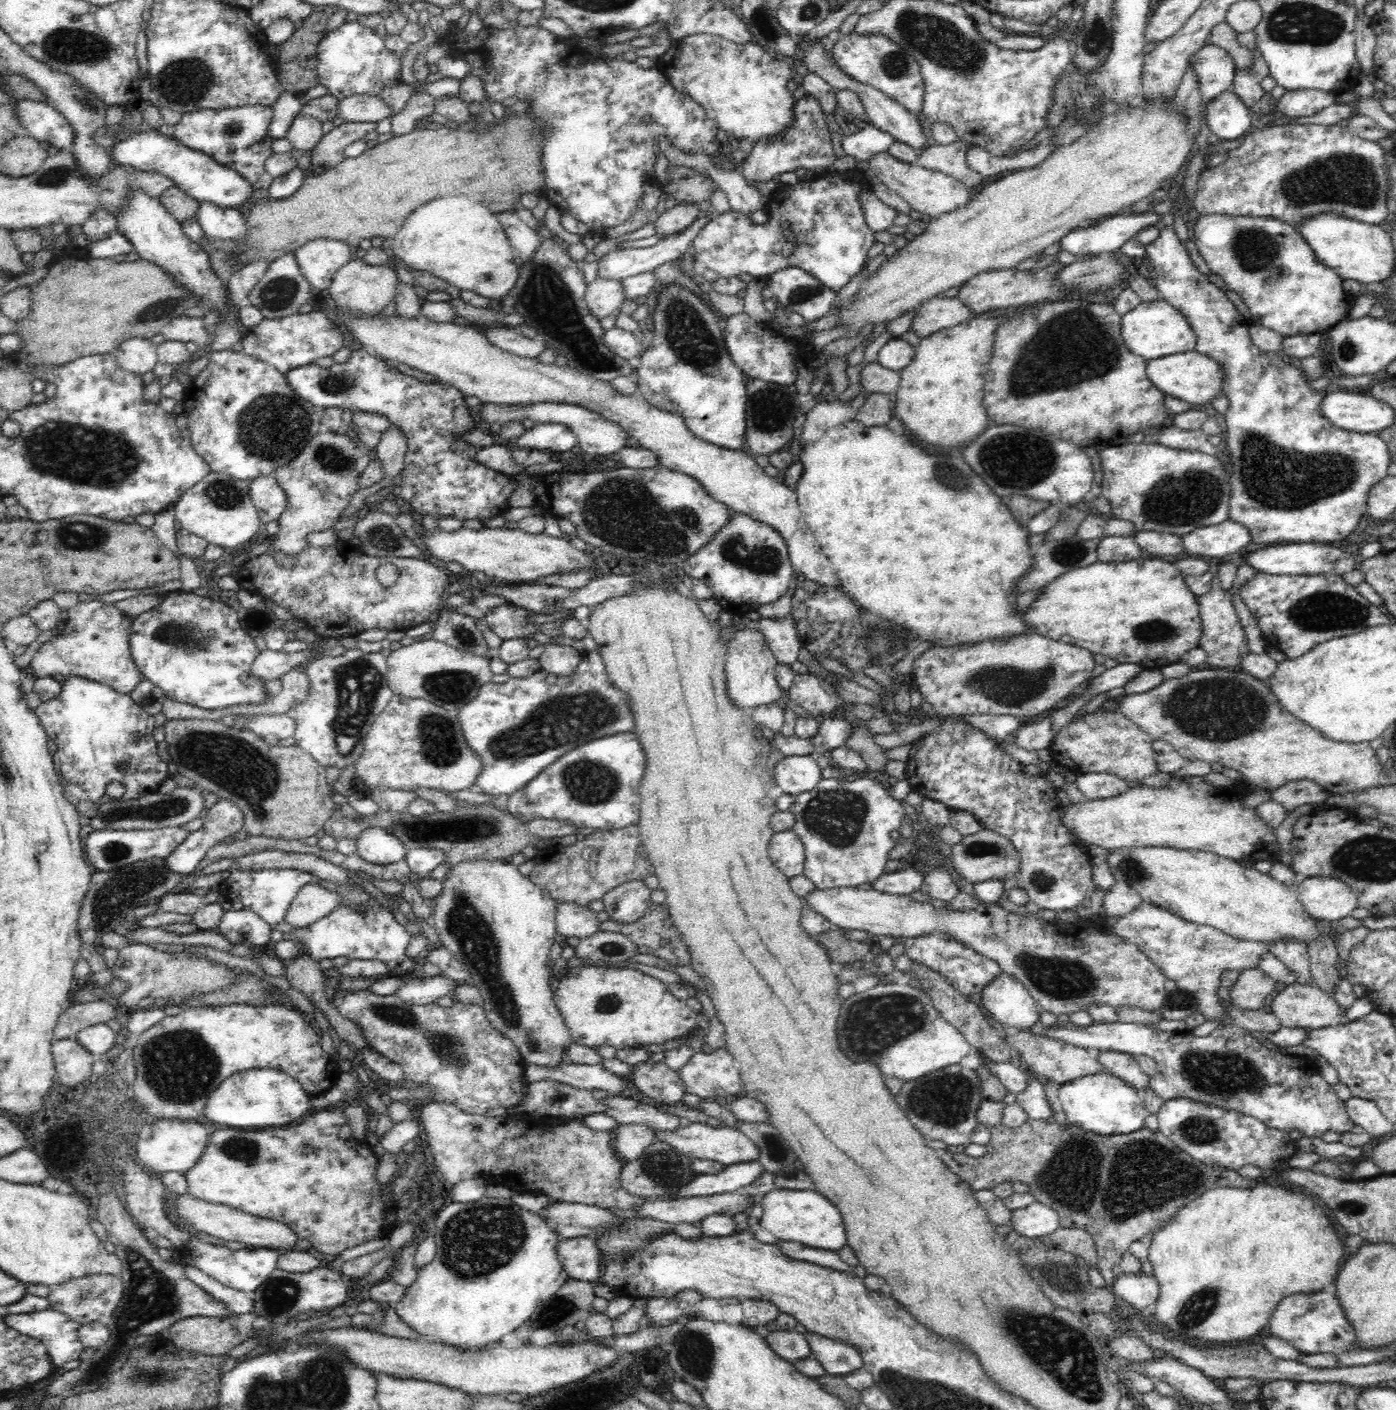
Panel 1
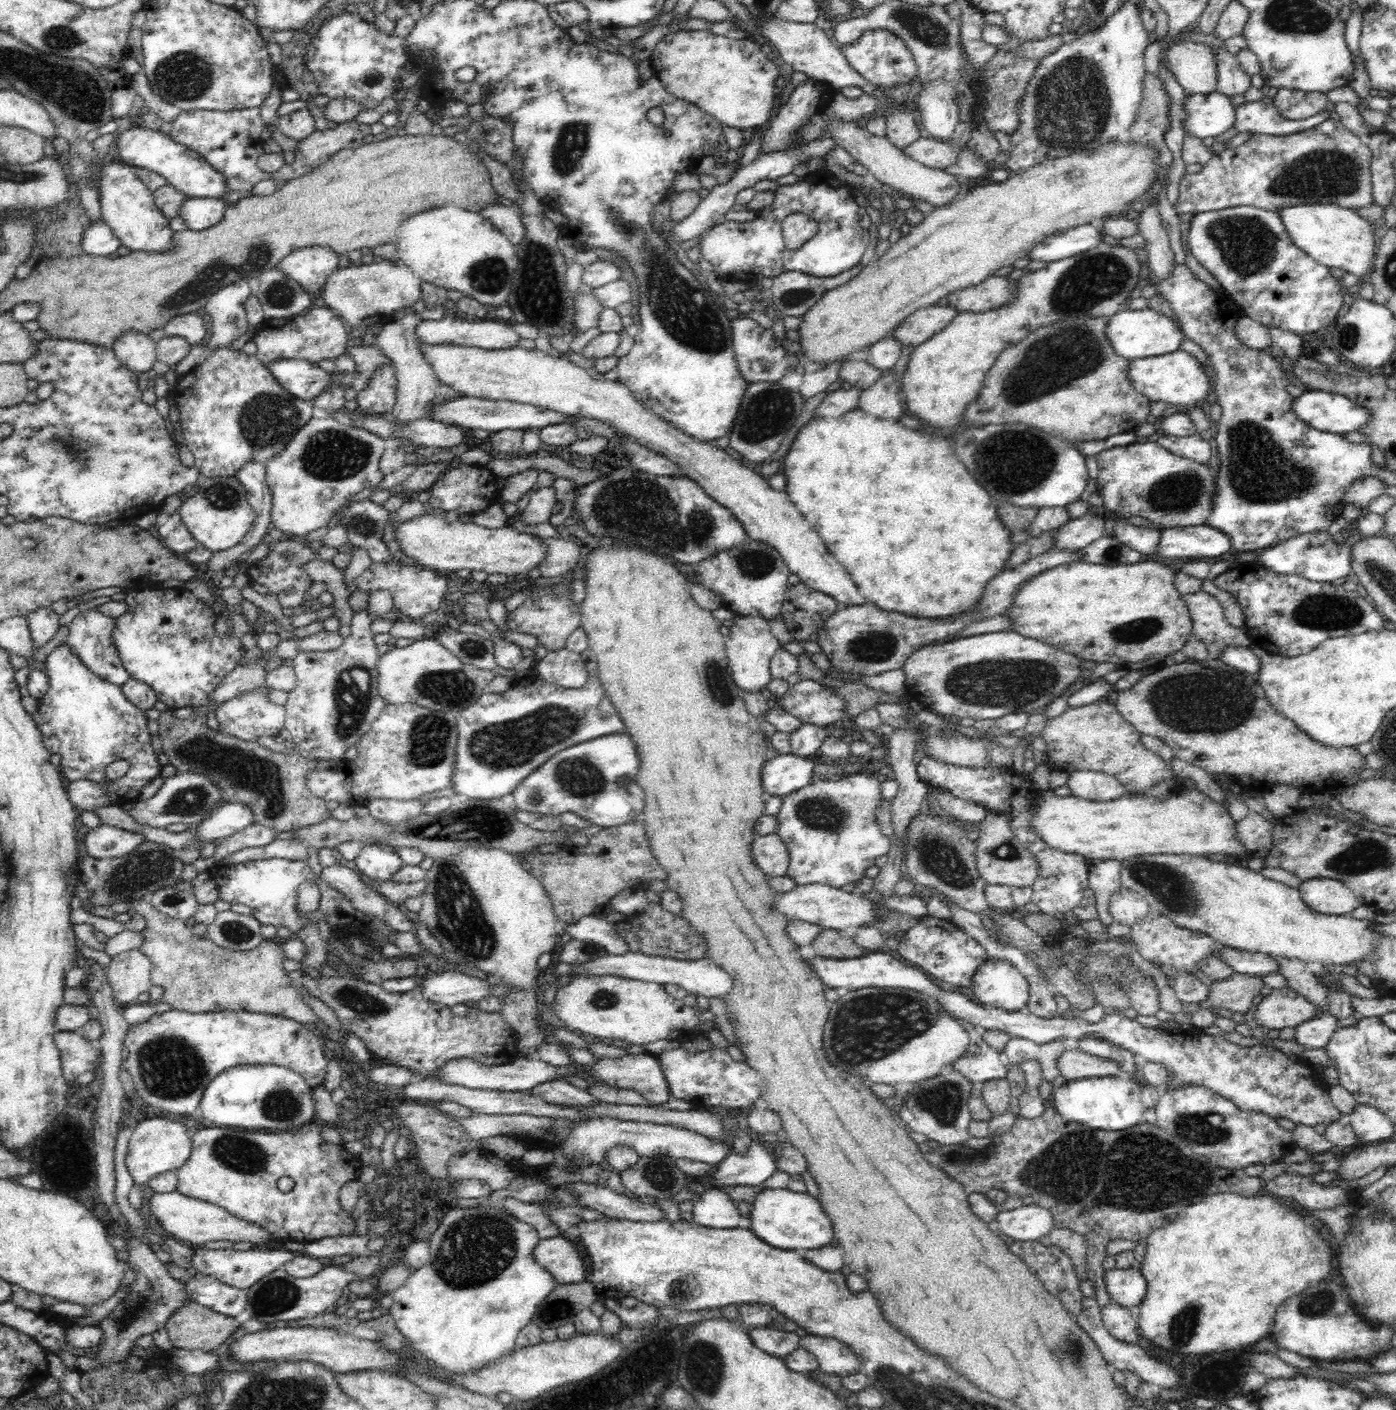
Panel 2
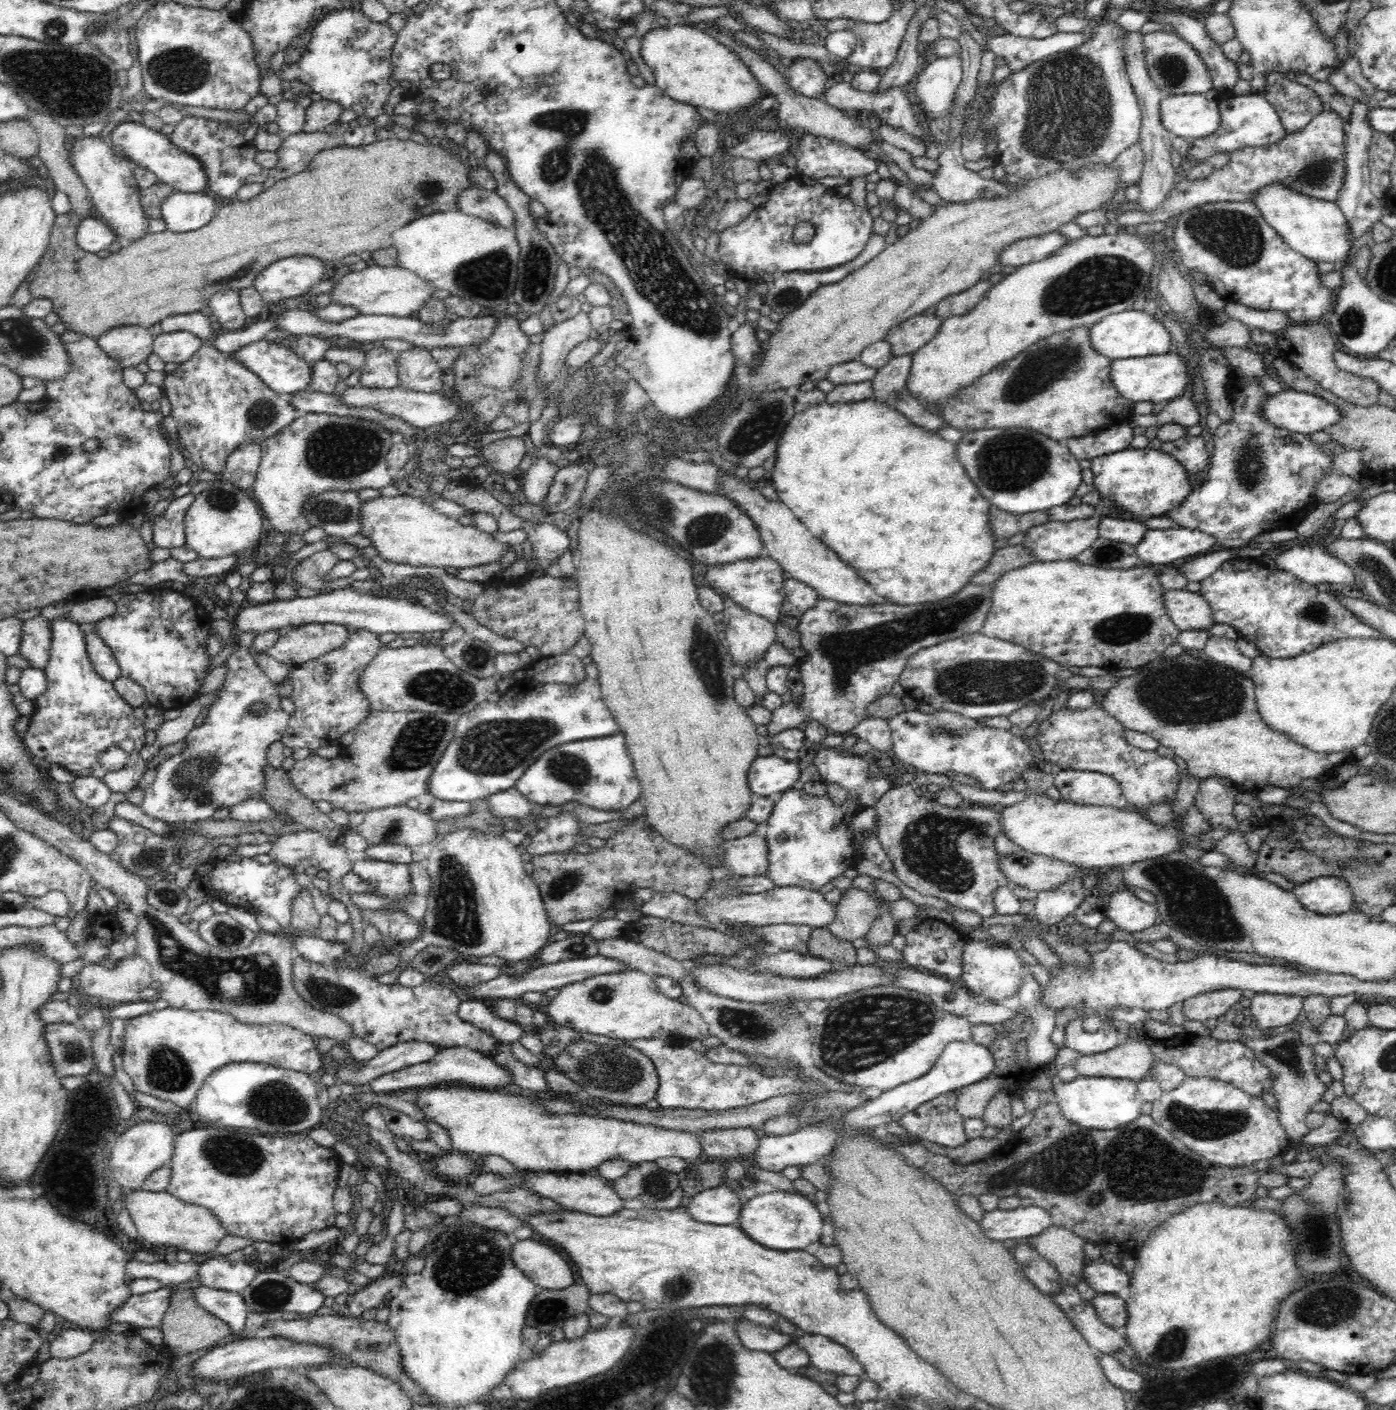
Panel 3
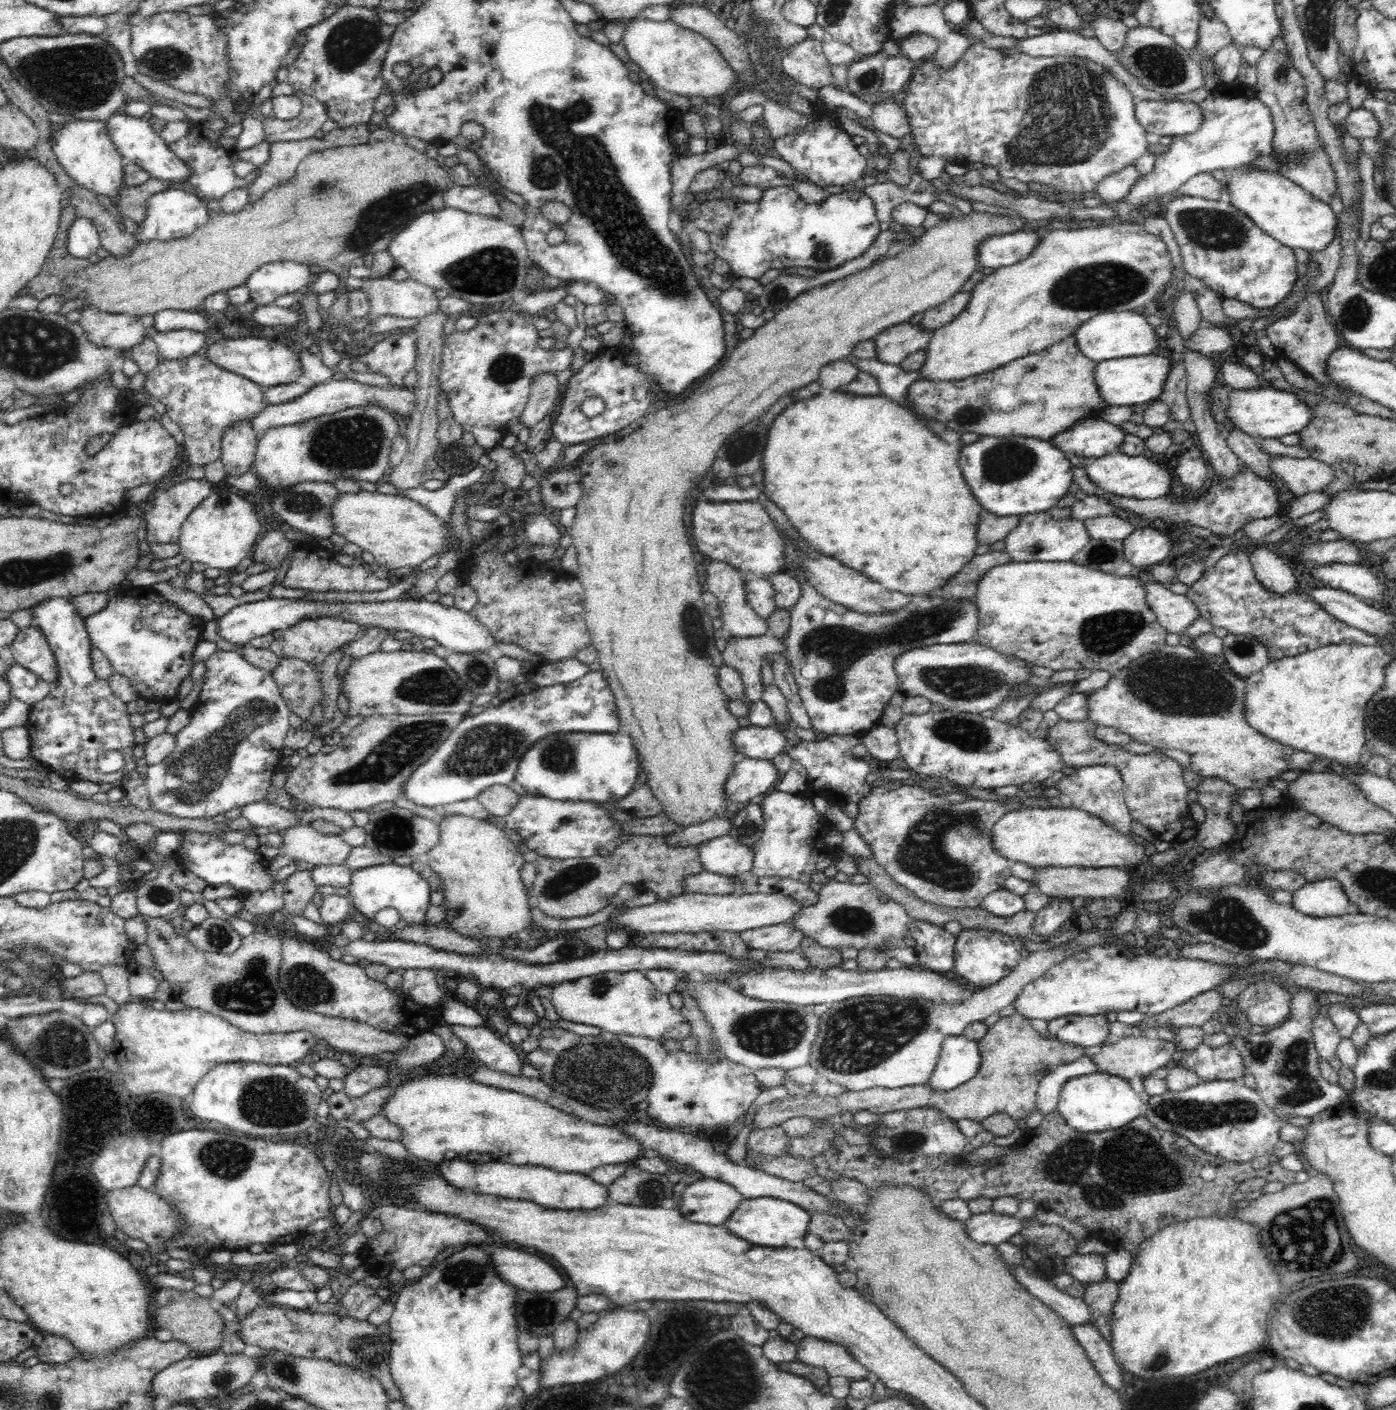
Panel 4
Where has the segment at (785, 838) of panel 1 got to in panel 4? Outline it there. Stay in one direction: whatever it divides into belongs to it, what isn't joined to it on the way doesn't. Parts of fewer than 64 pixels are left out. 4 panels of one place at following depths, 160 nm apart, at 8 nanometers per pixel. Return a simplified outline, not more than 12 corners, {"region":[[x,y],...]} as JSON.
{"region":[[732,835],[696,846],[704,871],[736,877],[754,848]]}

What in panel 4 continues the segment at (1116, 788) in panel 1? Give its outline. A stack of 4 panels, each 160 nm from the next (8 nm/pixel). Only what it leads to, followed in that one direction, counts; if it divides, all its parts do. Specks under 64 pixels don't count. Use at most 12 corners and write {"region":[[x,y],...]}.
{"region":[[1114,765],[1077,768],[1053,786],[1074,808],[1131,833]]}

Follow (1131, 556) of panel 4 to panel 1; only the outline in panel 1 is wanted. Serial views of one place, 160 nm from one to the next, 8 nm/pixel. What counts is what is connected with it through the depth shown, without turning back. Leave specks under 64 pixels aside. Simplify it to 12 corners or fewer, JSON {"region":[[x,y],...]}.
{"region":[[1228,518],[1181,537],[1184,556],[1239,553],[1252,534]]}

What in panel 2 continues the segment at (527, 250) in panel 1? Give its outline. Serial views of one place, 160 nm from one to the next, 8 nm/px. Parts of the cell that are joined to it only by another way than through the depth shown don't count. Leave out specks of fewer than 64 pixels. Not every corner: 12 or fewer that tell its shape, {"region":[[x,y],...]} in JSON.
{"region":[[498,203],[478,212],[515,246],[526,227],[516,208]]}

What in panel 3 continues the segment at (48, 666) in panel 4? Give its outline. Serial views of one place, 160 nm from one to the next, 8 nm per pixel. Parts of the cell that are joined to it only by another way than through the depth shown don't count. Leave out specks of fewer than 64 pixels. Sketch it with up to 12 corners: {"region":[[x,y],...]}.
{"region":[[24,621],[19,654],[31,667],[48,666],[52,622]]}

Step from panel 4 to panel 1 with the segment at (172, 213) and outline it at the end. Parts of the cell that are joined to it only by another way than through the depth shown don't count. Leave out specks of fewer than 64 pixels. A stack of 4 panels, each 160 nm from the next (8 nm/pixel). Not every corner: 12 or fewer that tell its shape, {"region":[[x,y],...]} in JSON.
{"region":[[202,201],[196,218],[206,238],[238,241],[250,234],[240,210]]}

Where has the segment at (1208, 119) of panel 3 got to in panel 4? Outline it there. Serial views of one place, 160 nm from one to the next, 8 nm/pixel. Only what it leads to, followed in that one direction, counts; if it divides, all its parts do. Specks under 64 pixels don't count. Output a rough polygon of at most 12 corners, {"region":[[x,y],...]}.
{"region":[[1136,100],[1136,119],[1148,134],[1194,135],[1201,104]]}

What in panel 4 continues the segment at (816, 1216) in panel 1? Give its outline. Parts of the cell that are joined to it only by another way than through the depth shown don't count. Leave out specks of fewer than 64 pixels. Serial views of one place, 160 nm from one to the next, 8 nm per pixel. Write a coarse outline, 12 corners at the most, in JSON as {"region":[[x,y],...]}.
{"region":[[776,1198],[744,1199],[726,1220],[763,1247],[799,1244],[808,1211]]}

